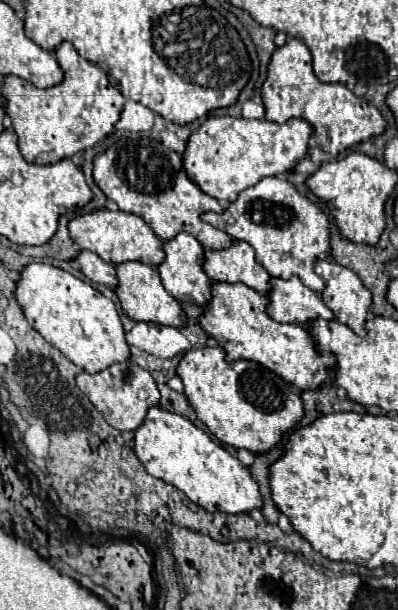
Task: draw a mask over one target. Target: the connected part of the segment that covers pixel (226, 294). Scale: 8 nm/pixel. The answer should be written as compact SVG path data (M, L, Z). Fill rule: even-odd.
M213 283L213 301L201 317L201 327L227 351L227 361L249 359L283 377L301 391L317 391L335 375L333 353L321 353L317 339L303 327L277 323L267 313L269 297L241 283Z

